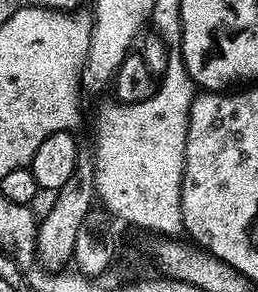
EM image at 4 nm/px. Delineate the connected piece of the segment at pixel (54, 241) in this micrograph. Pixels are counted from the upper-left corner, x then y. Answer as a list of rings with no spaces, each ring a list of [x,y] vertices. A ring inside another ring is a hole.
[[[87,151],[80,152],[73,175],[69,175],[69,183],[65,183],[60,189],[54,190],[55,202],[47,214],[42,214],[37,225],[35,235],[35,256],[38,264],[44,265],[44,270],[59,271],[63,264],[70,262],[75,256],[75,244],[77,243],[77,231],[85,223],[87,214],[91,212],[97,201],[95,192],[95,163],[92,154]]]

